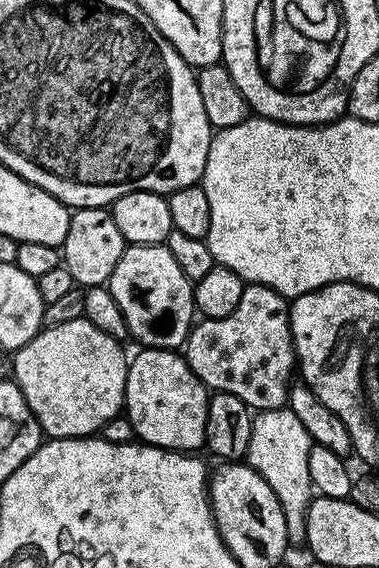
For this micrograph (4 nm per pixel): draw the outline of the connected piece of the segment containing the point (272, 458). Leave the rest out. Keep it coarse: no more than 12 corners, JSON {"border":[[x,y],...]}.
{"border":[[288,406],[253,416],[245,459],[271,485],[290,544],[315,498],[313,438]]}

